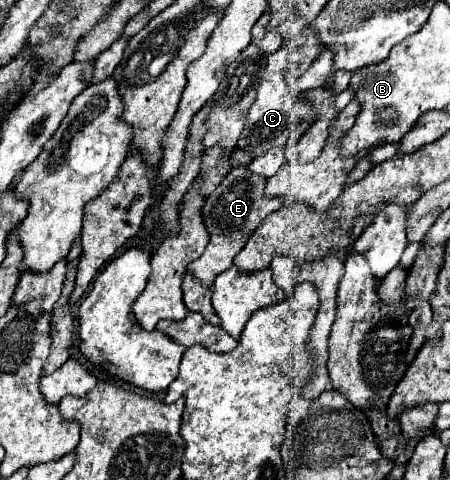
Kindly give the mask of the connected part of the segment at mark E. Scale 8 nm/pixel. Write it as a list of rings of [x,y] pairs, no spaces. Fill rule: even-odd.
[[[235,166],[227,174],[227,178],[217,186],[217,190],[205,200],[203,218],[209,228],[211,240],[205,252],[195,262],[189,264],[191,266],[189,272],[193,272],[193,276],[199,278],[203,286],[211,286],[221,272],[229,270],[233,258],[245,246],[255,228],[265,220],[267,214],[275,212],[283,204],[283,198],[265,198],[265,186],[267,186],[265,176],[251,172],[247,166]]]

